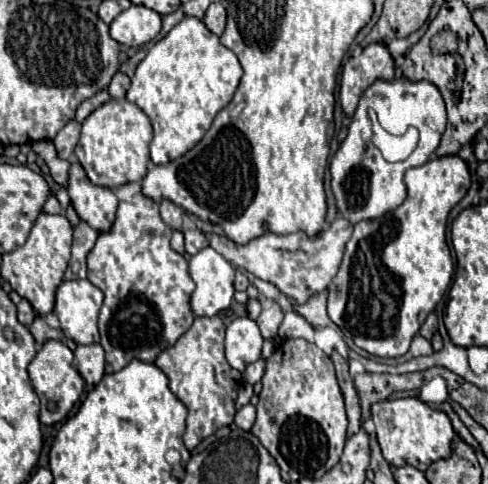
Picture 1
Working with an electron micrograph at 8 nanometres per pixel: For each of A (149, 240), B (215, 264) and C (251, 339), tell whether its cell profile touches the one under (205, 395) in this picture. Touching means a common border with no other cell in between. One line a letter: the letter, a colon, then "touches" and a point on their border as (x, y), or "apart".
A: touches (175, 342)
B: touches (206, 316)
C: touches (224, 353)

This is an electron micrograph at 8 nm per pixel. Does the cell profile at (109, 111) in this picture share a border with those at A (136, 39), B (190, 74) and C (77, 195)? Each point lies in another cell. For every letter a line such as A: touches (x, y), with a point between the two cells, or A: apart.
A: apart
B: touches (150, 124)
C: touches (88, 176)

